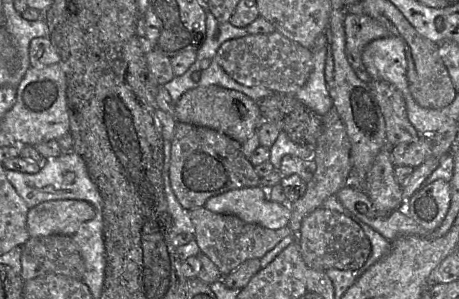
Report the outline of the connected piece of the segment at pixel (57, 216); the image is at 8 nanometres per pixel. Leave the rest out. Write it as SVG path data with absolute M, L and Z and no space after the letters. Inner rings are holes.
M54 200L38 204L27 213L30 237L72 236L79 227L95 216L94 207L80 200Z

